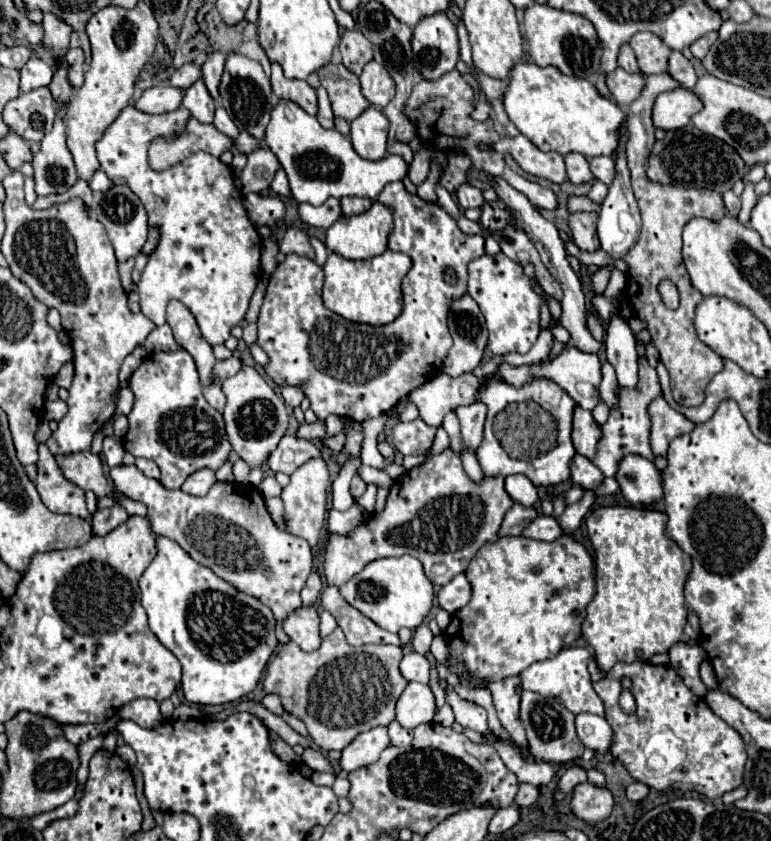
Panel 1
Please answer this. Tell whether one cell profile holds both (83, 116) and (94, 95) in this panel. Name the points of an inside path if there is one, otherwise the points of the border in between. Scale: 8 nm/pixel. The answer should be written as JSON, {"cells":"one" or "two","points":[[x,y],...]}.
{"cells":"one","points":[[84,100]]}

